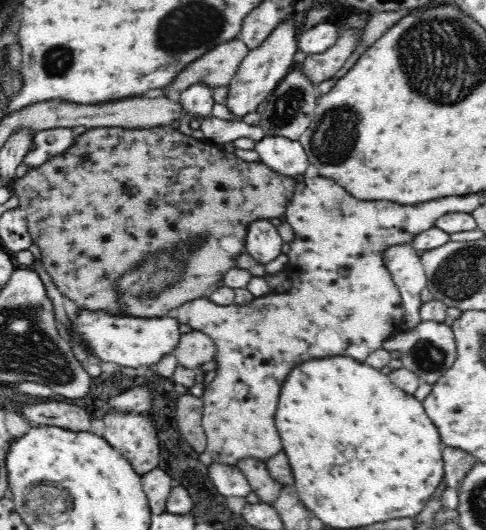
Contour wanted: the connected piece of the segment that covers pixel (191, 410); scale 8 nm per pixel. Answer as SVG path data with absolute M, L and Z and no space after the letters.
M191 393L180 395L176 401L179 430L192 449L201 455L207 448L207 438L202 428L203 401Z

